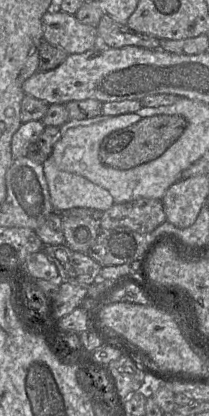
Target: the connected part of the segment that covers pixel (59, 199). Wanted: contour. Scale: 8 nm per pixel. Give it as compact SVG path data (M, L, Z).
M51 156L43 163L43 167L54 212L72 208L105 212L115 204L106 189L83 176L60 170Z

